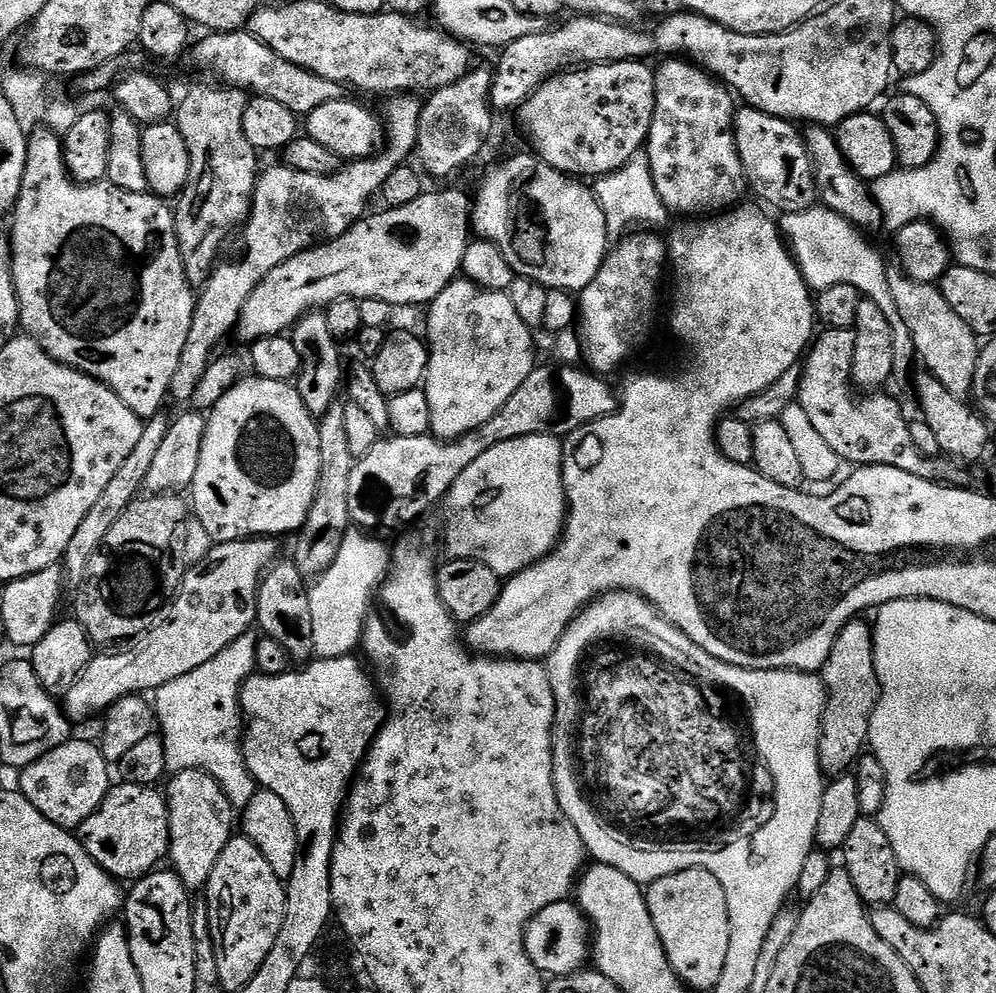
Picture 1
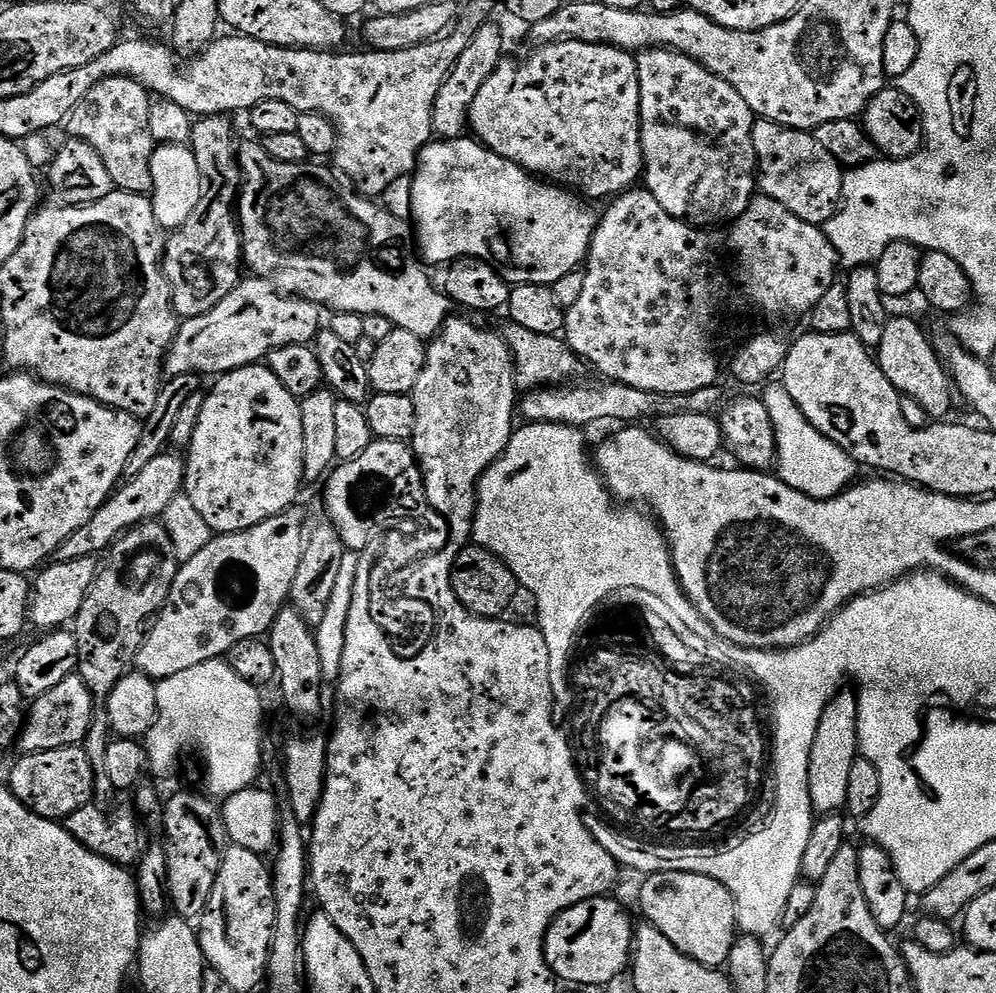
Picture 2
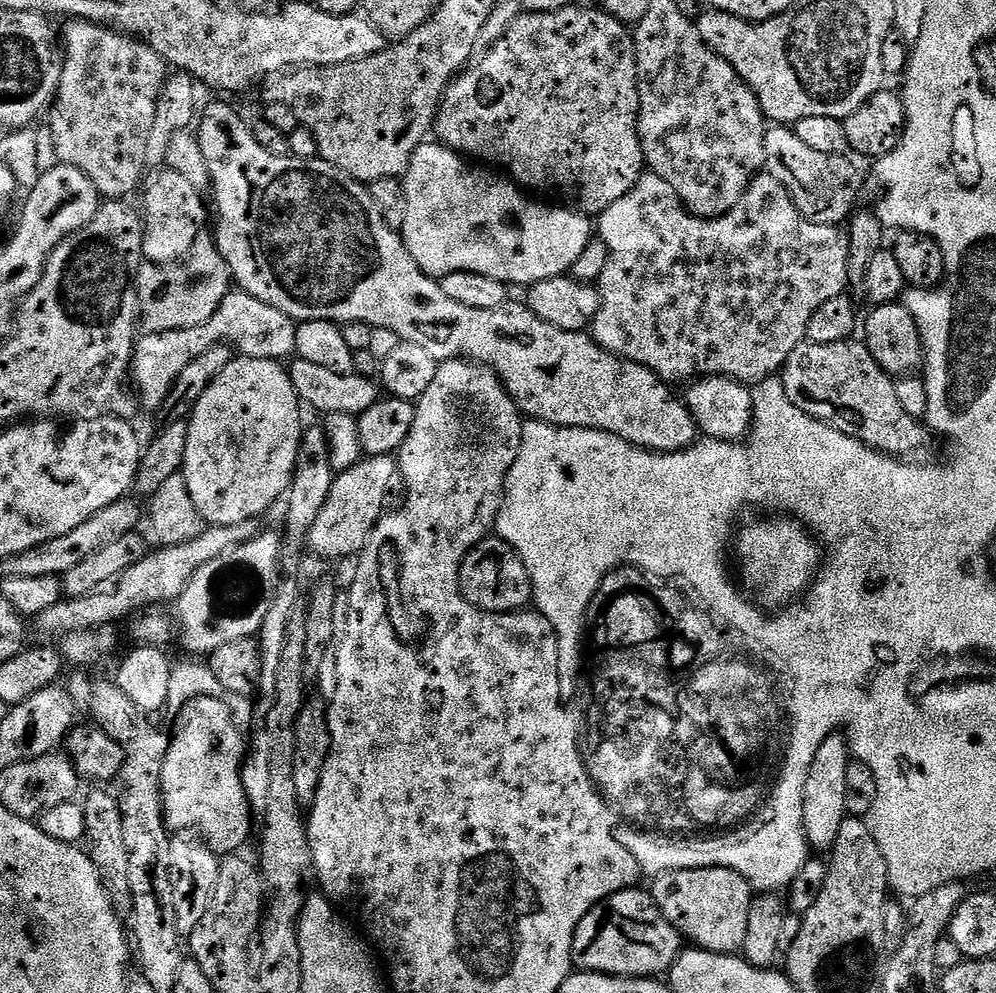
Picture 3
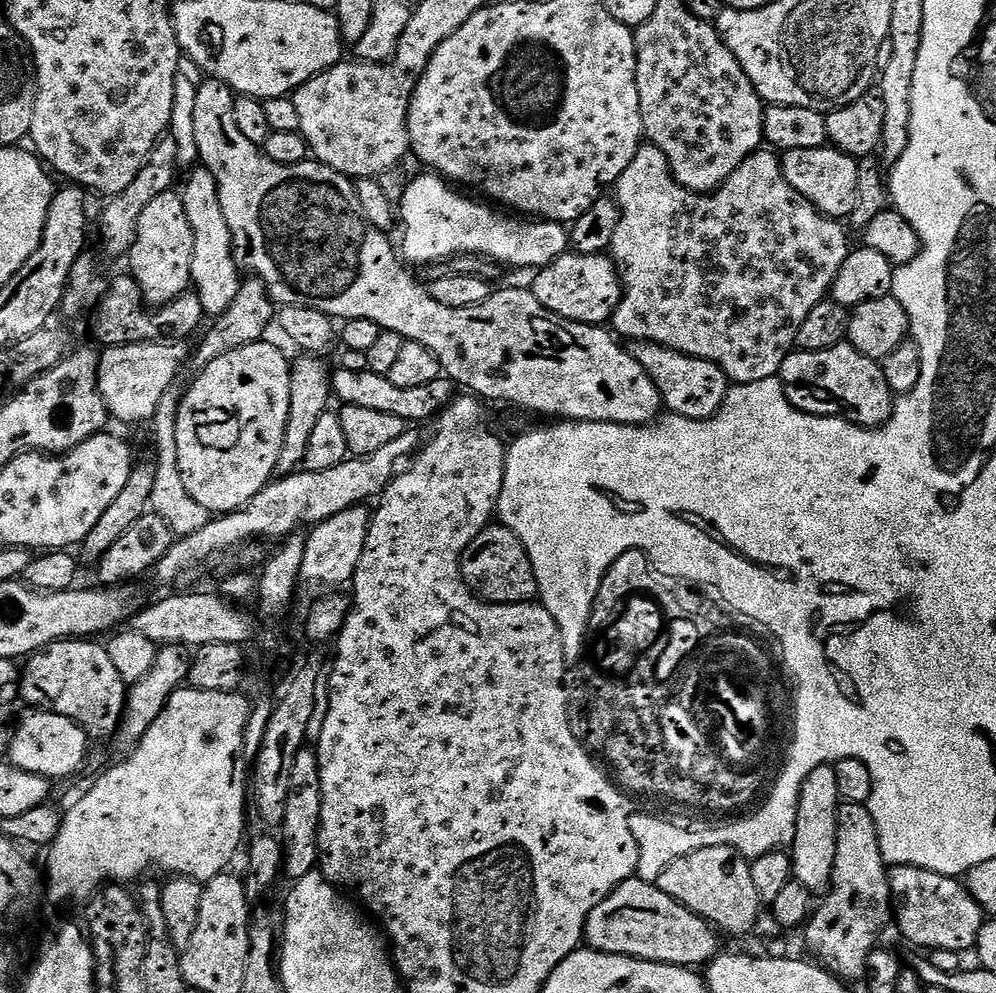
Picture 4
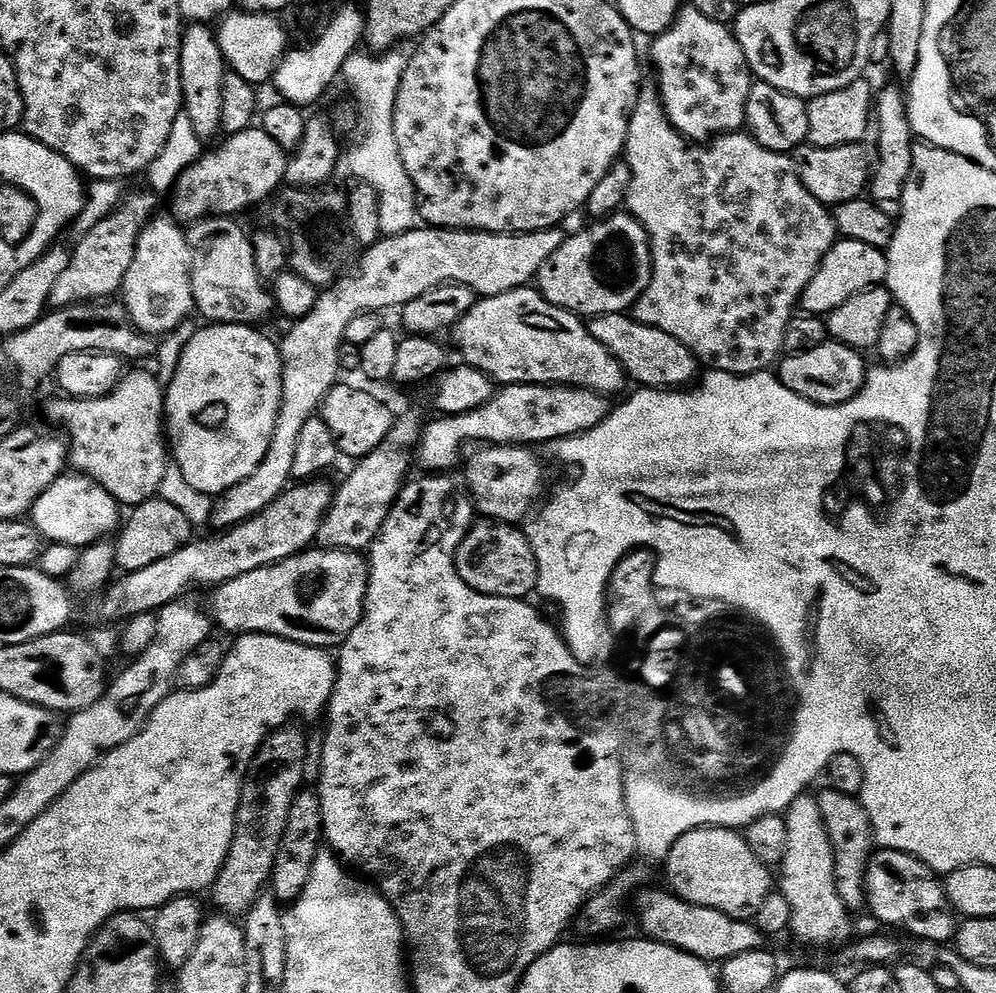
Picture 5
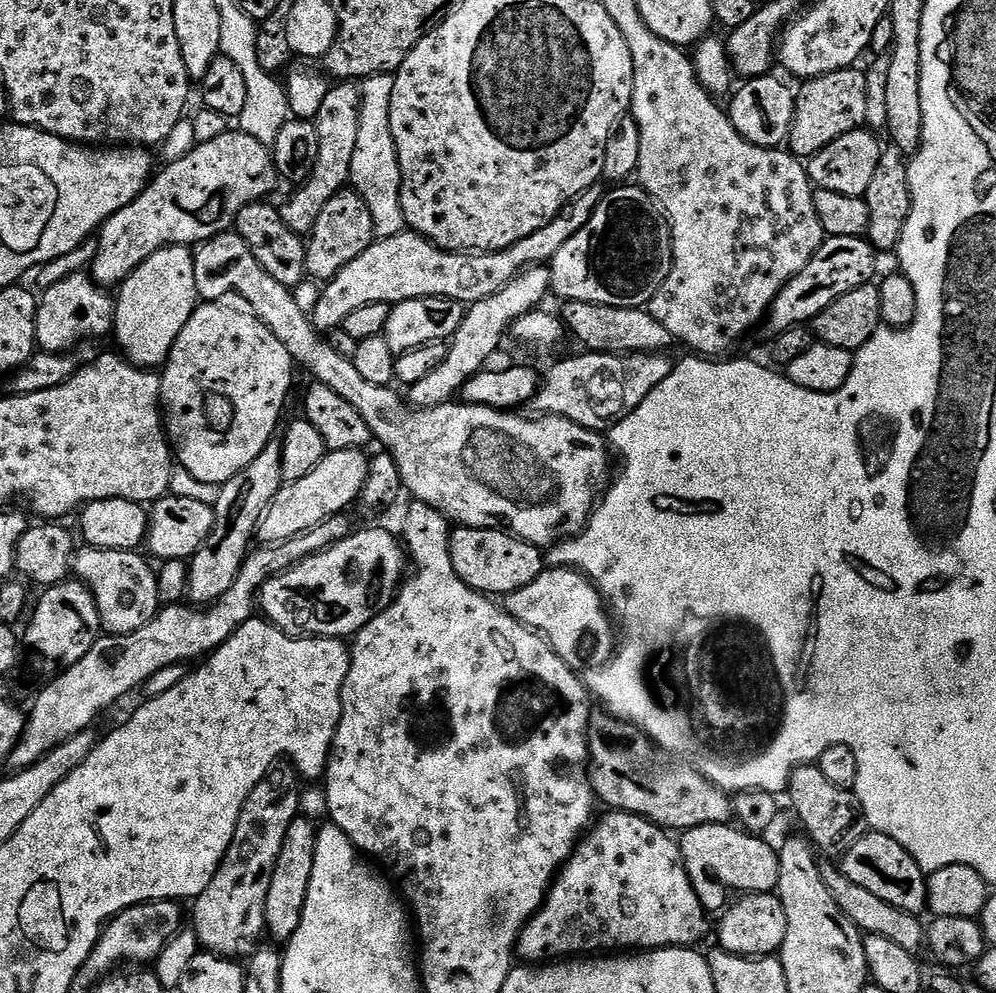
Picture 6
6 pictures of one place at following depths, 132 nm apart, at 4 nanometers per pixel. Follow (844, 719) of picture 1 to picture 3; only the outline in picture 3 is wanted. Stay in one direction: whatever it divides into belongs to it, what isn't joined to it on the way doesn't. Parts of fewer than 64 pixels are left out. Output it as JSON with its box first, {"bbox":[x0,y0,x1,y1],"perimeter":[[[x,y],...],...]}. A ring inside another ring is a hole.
{"bbox":[802,734,850,853],"perimeter":[[[833,734],[825,738],[822,746],[814,754],[810,762],[810,770],[806,774],[806,786],[802,790],[802,822],[804,823],[804,838],[809,849],[827,853],[838,838],[838,830],[842,822],[849,816],[846,810],[846,766],[850,759],[850,749],[843,735]]]}

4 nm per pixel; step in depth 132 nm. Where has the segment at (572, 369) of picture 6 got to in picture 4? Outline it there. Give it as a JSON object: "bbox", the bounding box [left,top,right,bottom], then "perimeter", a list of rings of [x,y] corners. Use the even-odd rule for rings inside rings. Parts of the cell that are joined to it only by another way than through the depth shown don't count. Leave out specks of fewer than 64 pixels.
{"bbox":[154,430,422,584],"perimeter":[[[406,430],[402,438],[394,438],[394,442],[382,446],[382,450],[374,450],[374,454],[365,456],[352,456],[331,470],[297,470],[288,476],[273,479],[238,510],[213,515],[206,522],[206,526],[202,526],[202,530],[179,537],[157,562],[154,577],[156,576],[160,584],[176,584],[183,576],[190,575],[195,568],[202,567],[207,560],[212,560],[223,552],[235,553],[245,544],[260,538],[256,536],[290,536],[300,530],[303,524],[318,525],[326,518],[340,514],[342,510],[363,505],[368,502],[364,500],[370,499],[371,496],[379,498],[383,496],[389,482],[408,467],[421,447],[422,436],[412,430]]]}

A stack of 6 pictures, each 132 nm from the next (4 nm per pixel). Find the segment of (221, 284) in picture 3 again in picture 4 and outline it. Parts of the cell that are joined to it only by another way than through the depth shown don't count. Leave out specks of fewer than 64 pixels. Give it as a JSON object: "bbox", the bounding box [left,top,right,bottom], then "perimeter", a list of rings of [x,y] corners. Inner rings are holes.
{"bbox":[92,274,206,346],"perimeter":[[[124,274],[124,276],[118,277],[116,281],[114,279],[111,281],[103,300],[94,309],[94,315],[96,317],[92,320],[92,332],[101,340],[101,345],[104,346],[154,342],[155,340],[187,341],[189,339],[188,336],[194,335],[199,330],[200,323],[205,323],[206,320],[204,311],[202,310],[202,302],[195,290],[183,292],[178,298],[174,298],[170,302],[166,302],[155,308],[146,303],[143,292],[140,291],[135,278],[131,274]]]}

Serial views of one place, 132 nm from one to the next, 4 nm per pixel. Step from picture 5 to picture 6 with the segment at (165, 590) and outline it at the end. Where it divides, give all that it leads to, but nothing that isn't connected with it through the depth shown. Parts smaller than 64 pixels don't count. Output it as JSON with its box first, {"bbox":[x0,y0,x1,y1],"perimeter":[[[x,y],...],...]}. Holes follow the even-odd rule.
{"bbox":[255,448,369,546],"perimeter":[[[359,448],[329,451],[322,462],[318,462],[318,466],[314,466],[310,474],[306,474],[306,478],[285,483],[278,490],[274,502],[270,502],[266,514],[260,519],[255,539],[260,540],[259,543],[264,546],[281,544],[298,534],[310,531],[332,516],[347,513],[347,508],[360,500],[360,491],[364,489],[368,477],[369,463],[369,453]]]}

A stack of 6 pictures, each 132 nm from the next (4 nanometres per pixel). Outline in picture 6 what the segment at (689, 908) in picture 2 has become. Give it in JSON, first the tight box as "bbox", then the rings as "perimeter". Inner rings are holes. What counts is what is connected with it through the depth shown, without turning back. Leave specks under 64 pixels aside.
{"bbox":[678,823,780,906],"perimeter":[[[731,823],[690,828],[681,836],[684,837],[679,837],[678,843],[688,877],[705,906],[711,905],[712,872],[736,894],[775,893],[780,857],[777,849],[767,844],[767,839],[753,836],[751,832],[745,832]]]}

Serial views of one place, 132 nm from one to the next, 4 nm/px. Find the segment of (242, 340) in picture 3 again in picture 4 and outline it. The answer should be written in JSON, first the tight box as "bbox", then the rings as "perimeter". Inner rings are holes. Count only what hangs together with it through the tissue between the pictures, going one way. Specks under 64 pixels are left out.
{"bbox":[96,340,190,424],"perimeter":[[[155,340],[154,342],[138,342],[137,344],[114,344],[105,347],[100,352],[100,361],[96,377],[98,378],[98,390],[102,396],[102,402],[106,406],[109,417],[113,421],[121,420],[124,424],[140,424],[151,421],[153,414],[158,410],[158,402],[162,399],[170,382],[181,373],[180,367],[190,356],[189,345],[182,340]]]}

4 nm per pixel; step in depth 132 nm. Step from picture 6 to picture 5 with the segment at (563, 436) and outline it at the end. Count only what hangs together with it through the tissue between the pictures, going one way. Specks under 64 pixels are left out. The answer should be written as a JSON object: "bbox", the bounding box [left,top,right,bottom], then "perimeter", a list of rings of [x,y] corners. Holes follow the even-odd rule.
{"bbox":[186,216,546,526],"perimeter":[[[209,216],[206,220],[196,221],[187,229],[186,235],[192,246],[192,302],[195,311],[205,316],[205,321],[260,326],[268,315],[273,315],[274,297],[256,265],[253,237],[248,237],[236,223],[235,219],[226,216]],[[497,444],[484,446],[473,452],[476,453],[468,460],[464,480],[468,483],[466,488],[472,497],[475,511],[489,520],[499,520],[502,524],[513,526],[519,525],[521,523],[519,520],[528,511],[531,513],[546,496],[544,468],[540,465],[539,458],[532,453],[535,451],[528,446]]]}

